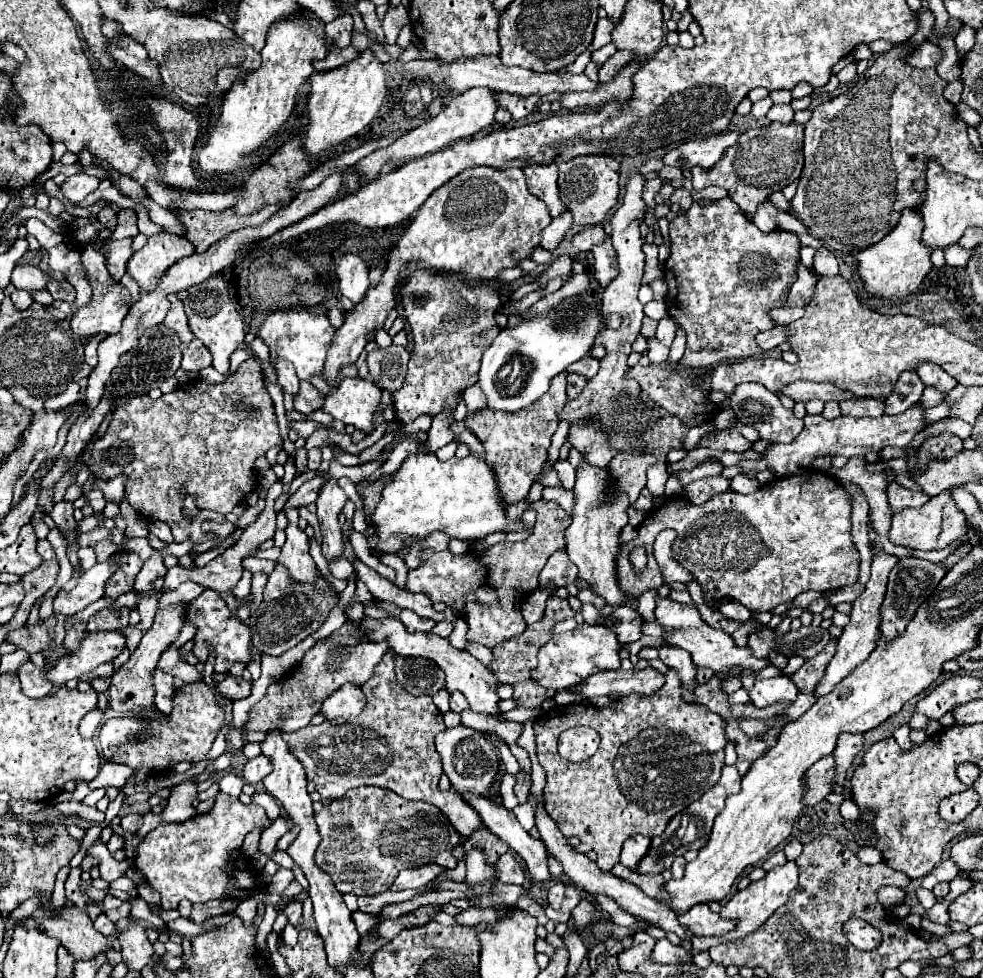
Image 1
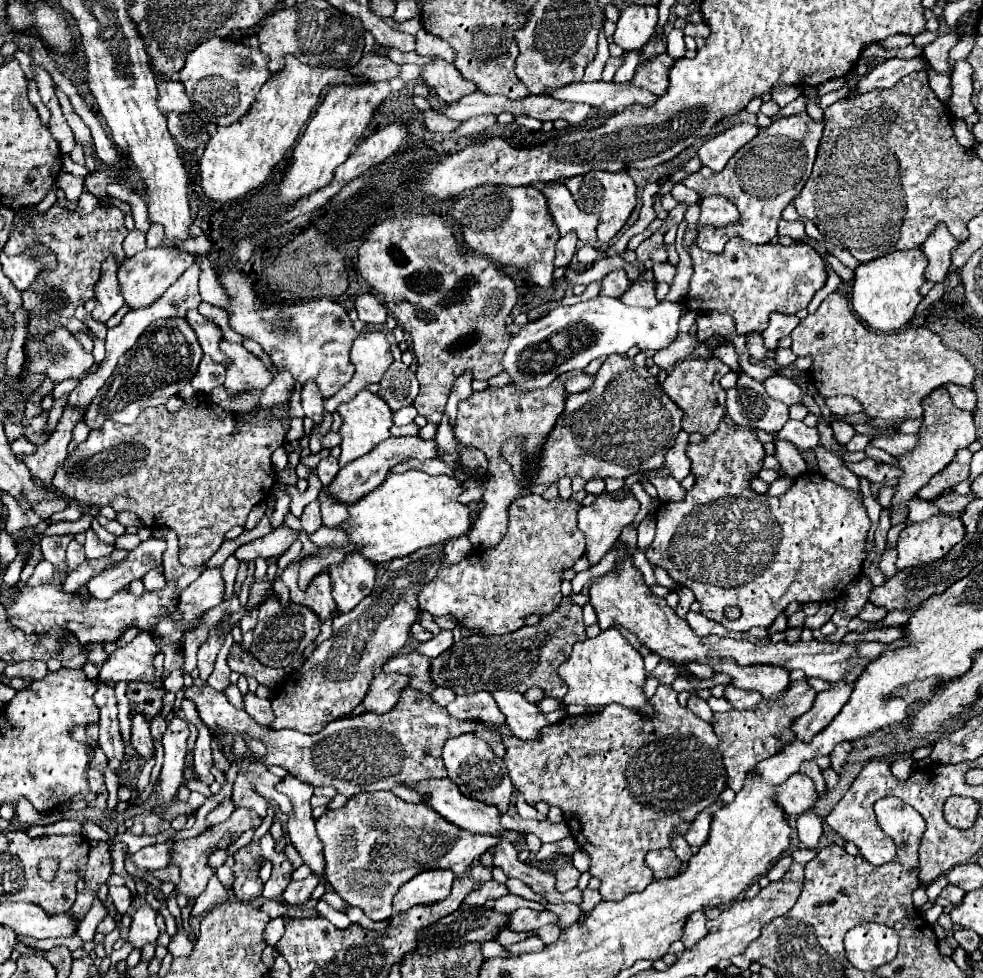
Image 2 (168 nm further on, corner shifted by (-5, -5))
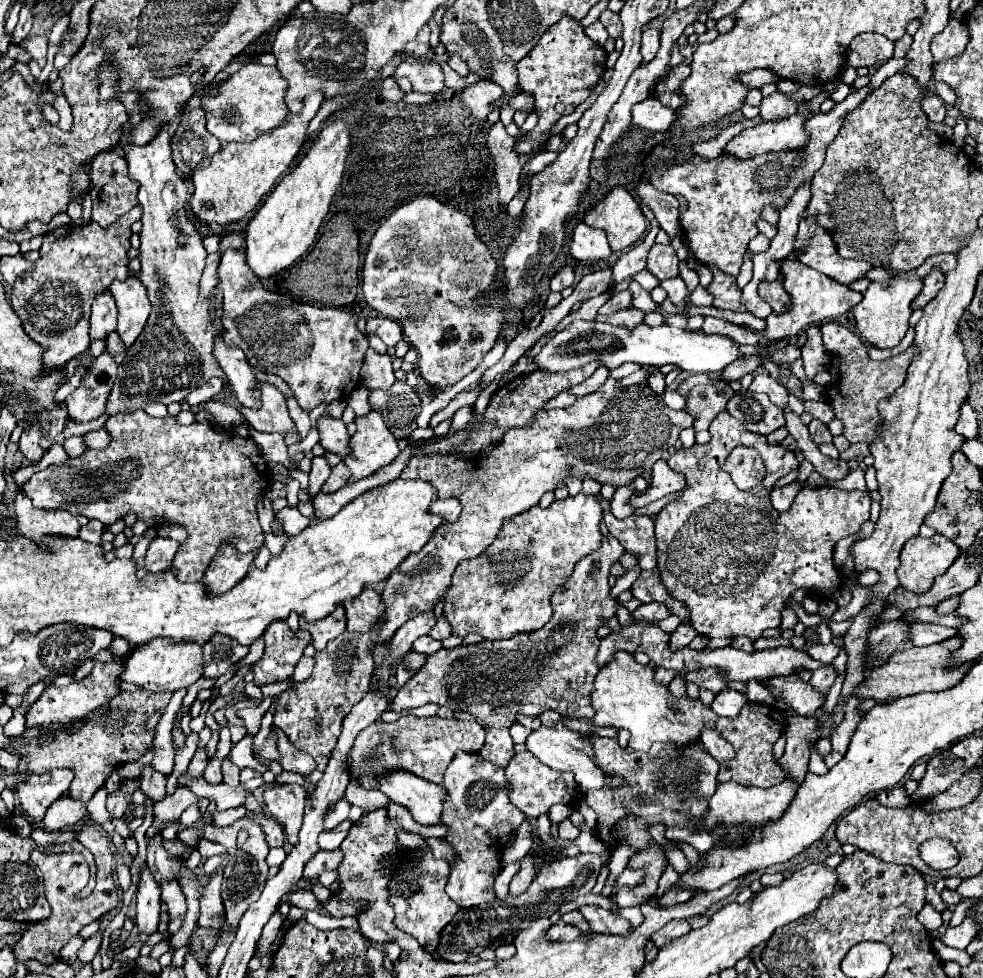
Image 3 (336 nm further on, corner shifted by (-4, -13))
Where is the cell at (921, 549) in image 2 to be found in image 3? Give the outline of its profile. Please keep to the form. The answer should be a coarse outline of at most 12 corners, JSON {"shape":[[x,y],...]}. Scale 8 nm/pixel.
{"shape":[[941,534],[907,540],[901,586],[925,592],[955,562]]}

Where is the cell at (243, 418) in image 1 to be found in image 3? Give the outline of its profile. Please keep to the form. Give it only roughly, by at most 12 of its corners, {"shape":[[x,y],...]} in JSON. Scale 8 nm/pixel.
{"shape":[[143,410],[25,484],[37,508],[185,528],[177,580],[263,546],[259,444]]}

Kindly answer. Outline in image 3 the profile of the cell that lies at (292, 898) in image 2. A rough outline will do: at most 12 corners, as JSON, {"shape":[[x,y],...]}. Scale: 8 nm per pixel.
{"shape":[[319,850],[307,862],[303,880],[315,882],[323,870],[341,864],[341,852]]}

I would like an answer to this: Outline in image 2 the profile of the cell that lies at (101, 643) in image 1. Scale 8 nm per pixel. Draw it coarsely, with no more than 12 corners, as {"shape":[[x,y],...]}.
{"shape":[[140,632],[102,666],[102,682],[156,678],[162,648]]}

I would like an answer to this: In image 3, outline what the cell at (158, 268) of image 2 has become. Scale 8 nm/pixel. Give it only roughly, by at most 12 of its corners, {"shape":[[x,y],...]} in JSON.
{"shape":[[139,274],[109,286],[117,334],[129,348],[141,334],[151,302]]}

